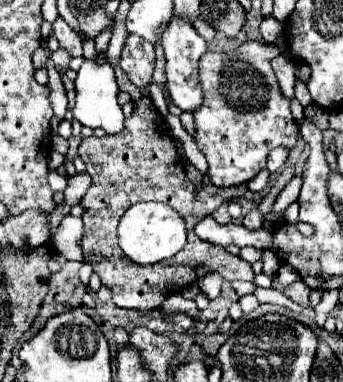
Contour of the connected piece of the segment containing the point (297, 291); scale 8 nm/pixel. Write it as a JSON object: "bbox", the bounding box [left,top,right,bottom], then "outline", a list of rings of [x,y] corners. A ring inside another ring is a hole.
{"bbox":[271,274,311,306],"outline":[[[277,274],[271,276],[271,280],[273,280],[273,288],[281,290],[281,292],[283,292],[285,296],[289,296],[293,302],[297,302],[297,304],[301,304],[301,306],[309,306],[309,294],[311,294],[311,288],[305,288],[301,280],[295,282],[295,284],[291,284],[291,286],[281,286],[279,280],[277,280]]]}

